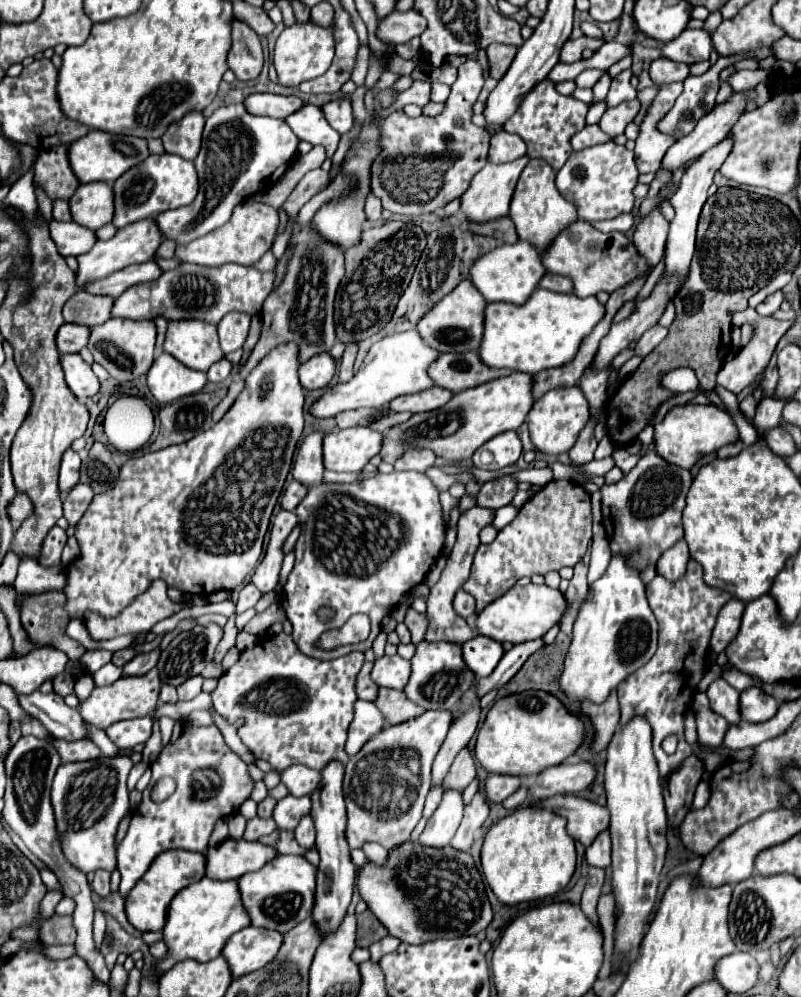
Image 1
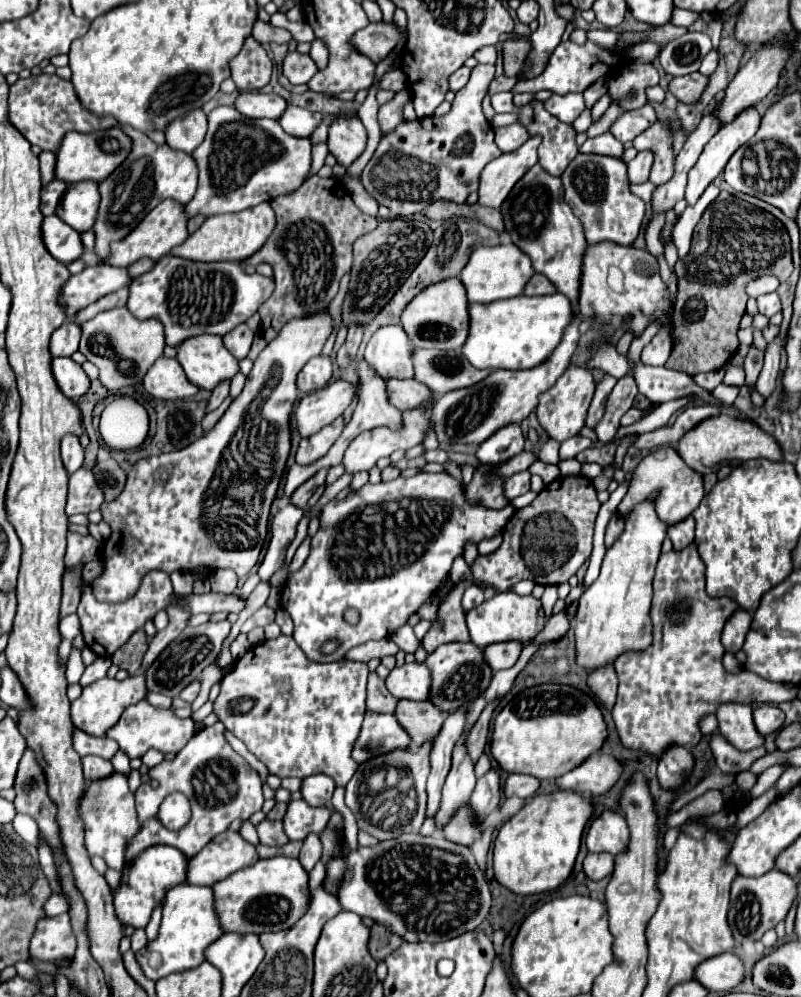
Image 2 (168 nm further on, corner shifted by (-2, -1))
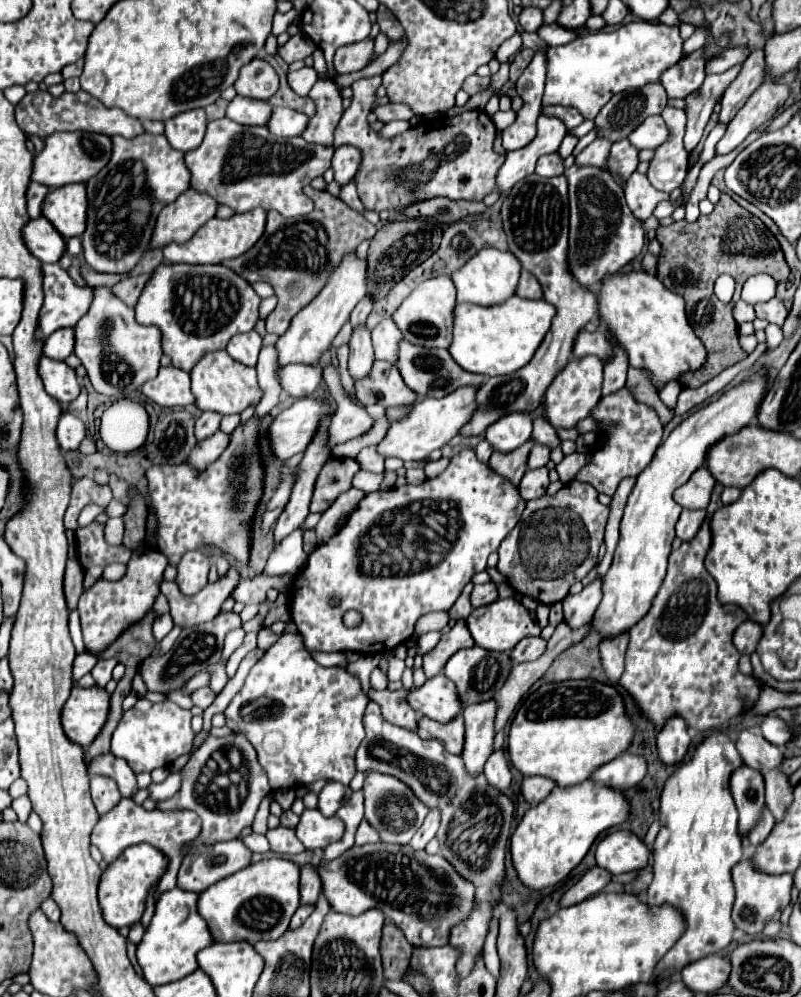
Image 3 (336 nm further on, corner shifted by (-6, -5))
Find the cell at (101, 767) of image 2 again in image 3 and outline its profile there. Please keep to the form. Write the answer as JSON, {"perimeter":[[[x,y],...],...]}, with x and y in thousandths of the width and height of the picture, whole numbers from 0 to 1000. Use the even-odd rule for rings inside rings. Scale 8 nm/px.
{"perimeter":[[[114,777],[114,799],[124,817],[131,817],[151,803],[146,787],[141,787],[139,781],[131,781],[129,777]]]}

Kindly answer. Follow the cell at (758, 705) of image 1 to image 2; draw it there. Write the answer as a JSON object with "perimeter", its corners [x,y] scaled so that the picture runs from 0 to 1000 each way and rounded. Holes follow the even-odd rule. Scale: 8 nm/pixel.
{"perimeter":[[[948,707],[940,711],[940,723],[950,737],[975,731],[978,721],[980,721],[980,717],[970,707]]]}

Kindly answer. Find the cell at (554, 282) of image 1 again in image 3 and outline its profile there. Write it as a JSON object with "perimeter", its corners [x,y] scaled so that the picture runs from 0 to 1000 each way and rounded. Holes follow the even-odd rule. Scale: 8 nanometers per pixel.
{"perimeter":[[[655,270],[650,272],[650,280],[648,280],[648,286],[645,286],[643,294],[648,298],[653,298],[653,300],[675,300],[678,298],[673,282],[660,272],[655,272]]]}

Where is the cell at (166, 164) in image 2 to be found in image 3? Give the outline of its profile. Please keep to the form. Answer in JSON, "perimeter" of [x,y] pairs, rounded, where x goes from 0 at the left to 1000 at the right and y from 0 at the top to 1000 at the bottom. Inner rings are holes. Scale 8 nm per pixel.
{"perimeter":[[[149,135],[139,137],[141,153],[136,163],[114,178],[109,188],[109,228],[101,236],[104,258],[109,266],[124,274],[159,276],[181,256],[189,242],[189,228],[194,226],[196,216],[208,204],[216,204],[231,190],[236,190],[236,170],[231,168],[228,153],[216,149],[206,135],[174,135],[171,139],[151,139]]]}

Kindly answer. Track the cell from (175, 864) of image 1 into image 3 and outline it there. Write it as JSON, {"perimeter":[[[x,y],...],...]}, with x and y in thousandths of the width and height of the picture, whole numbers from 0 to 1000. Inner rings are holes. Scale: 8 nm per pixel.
{"perimeter":[[[166,848],[159,854],[154,854],[141,866],[136,866],[126,878],[121,894],[131,926],[144,932],[171,926],[181,914],[184,892],[194,888],[203,876],[206,876],[206,858],[201,858],[201,854],[191,854],[191,850],[186,848]]]}

